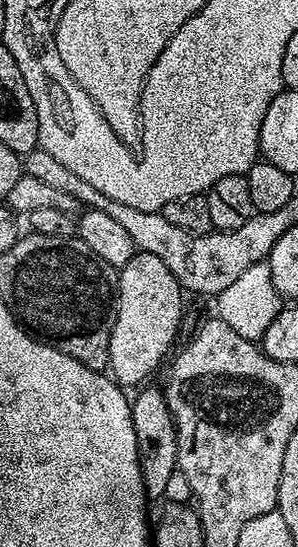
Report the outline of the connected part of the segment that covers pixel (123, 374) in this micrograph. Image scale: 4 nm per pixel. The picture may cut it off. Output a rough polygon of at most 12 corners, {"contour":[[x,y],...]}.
{"contour":[[156,254],[117,273],[108,372],[146,382],[171,355],[182,285]]}

